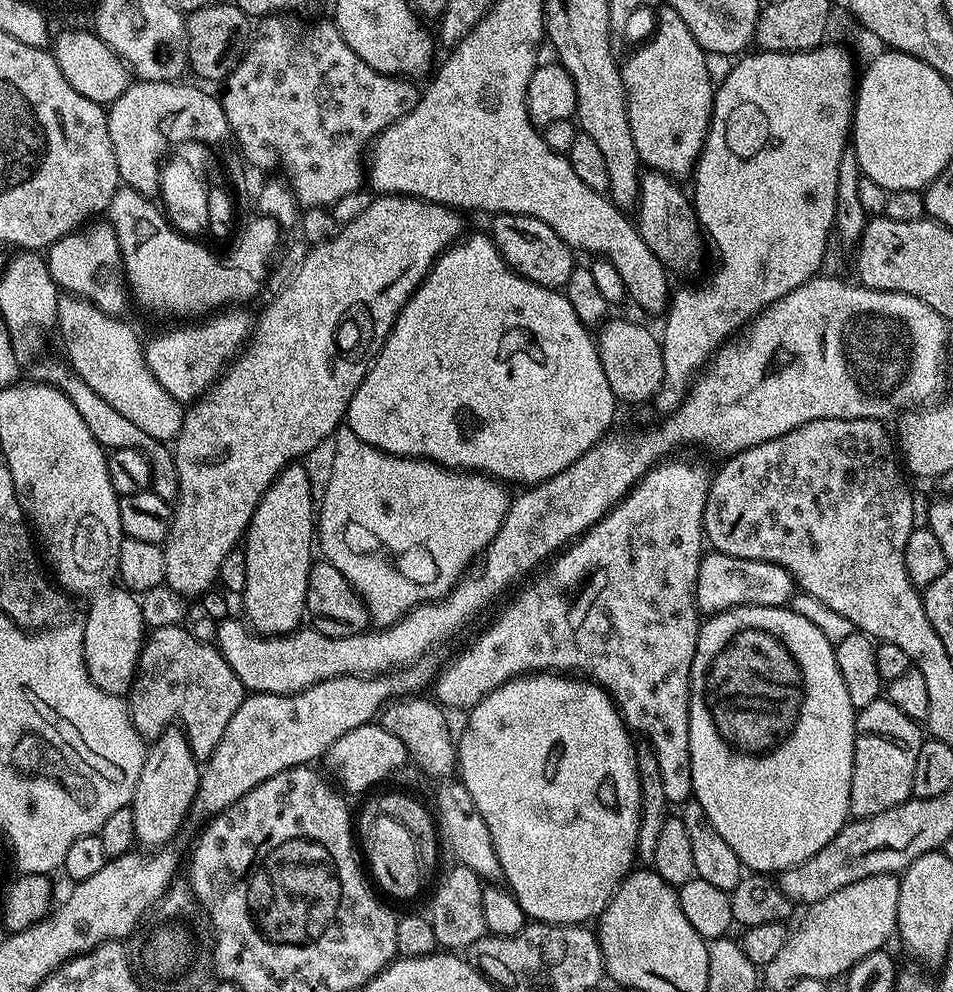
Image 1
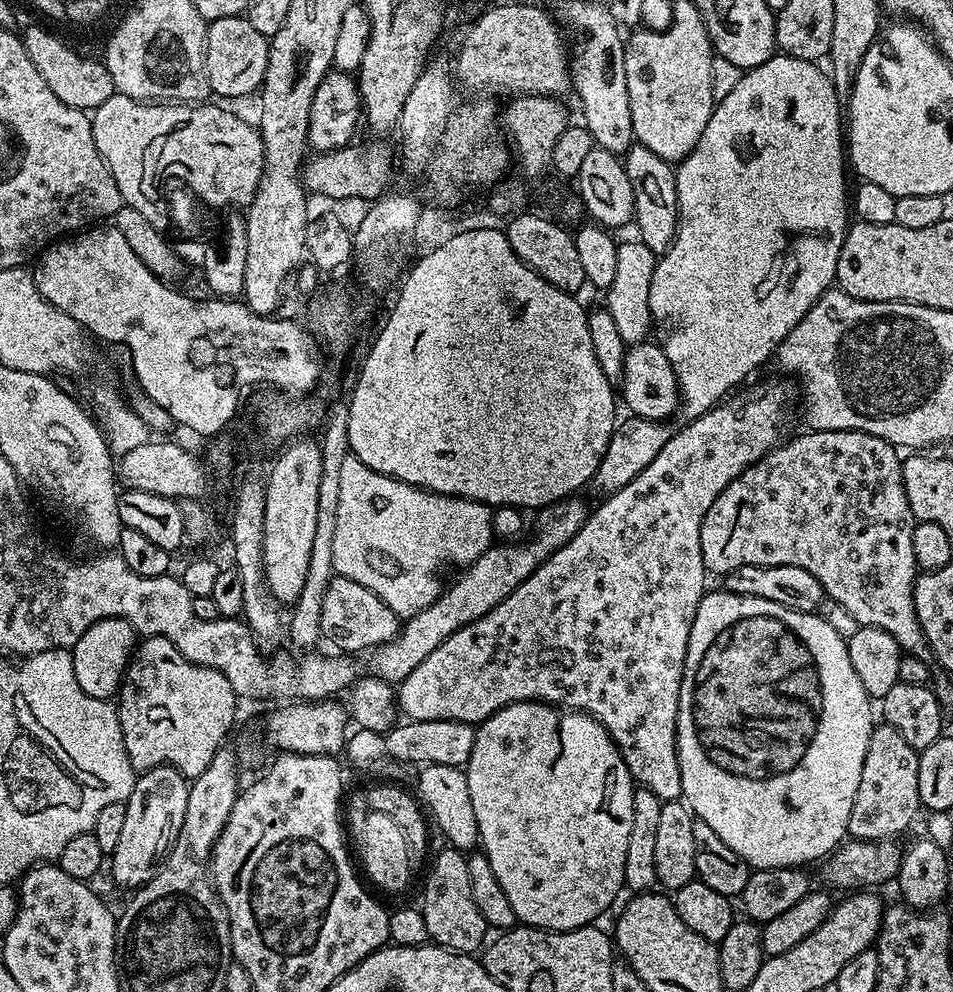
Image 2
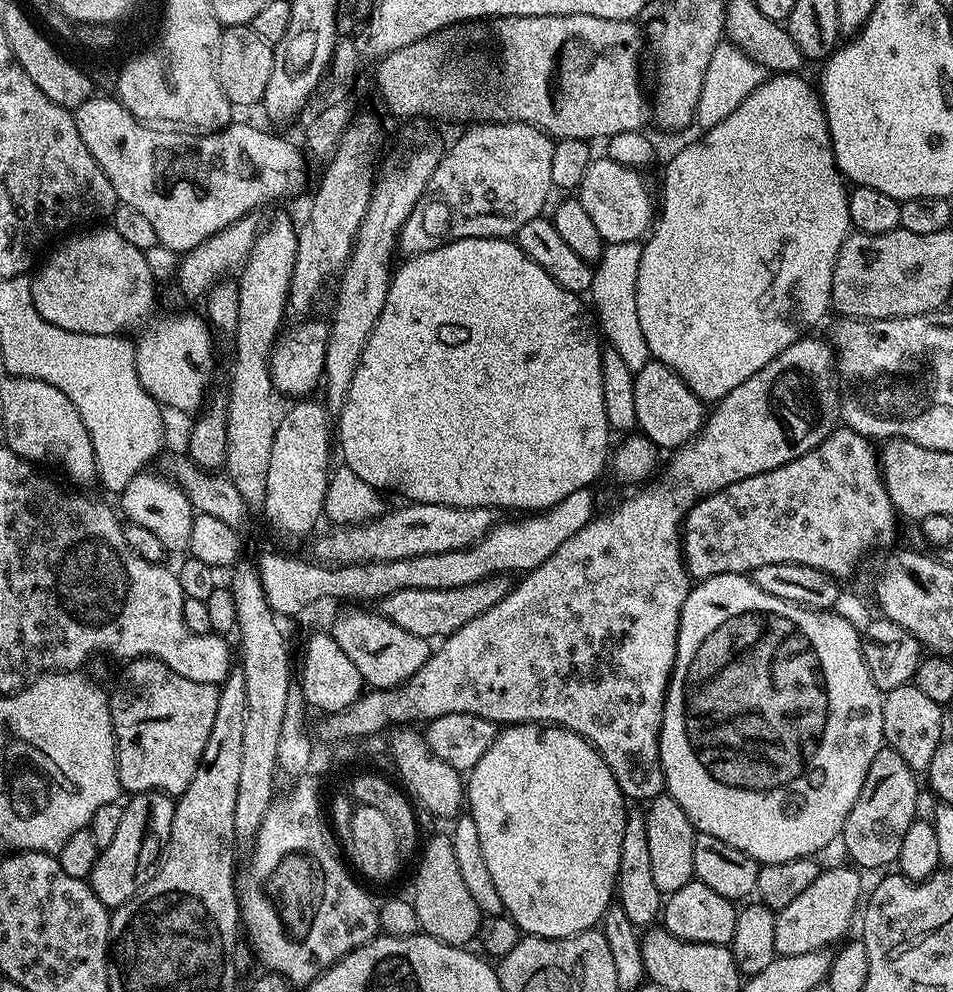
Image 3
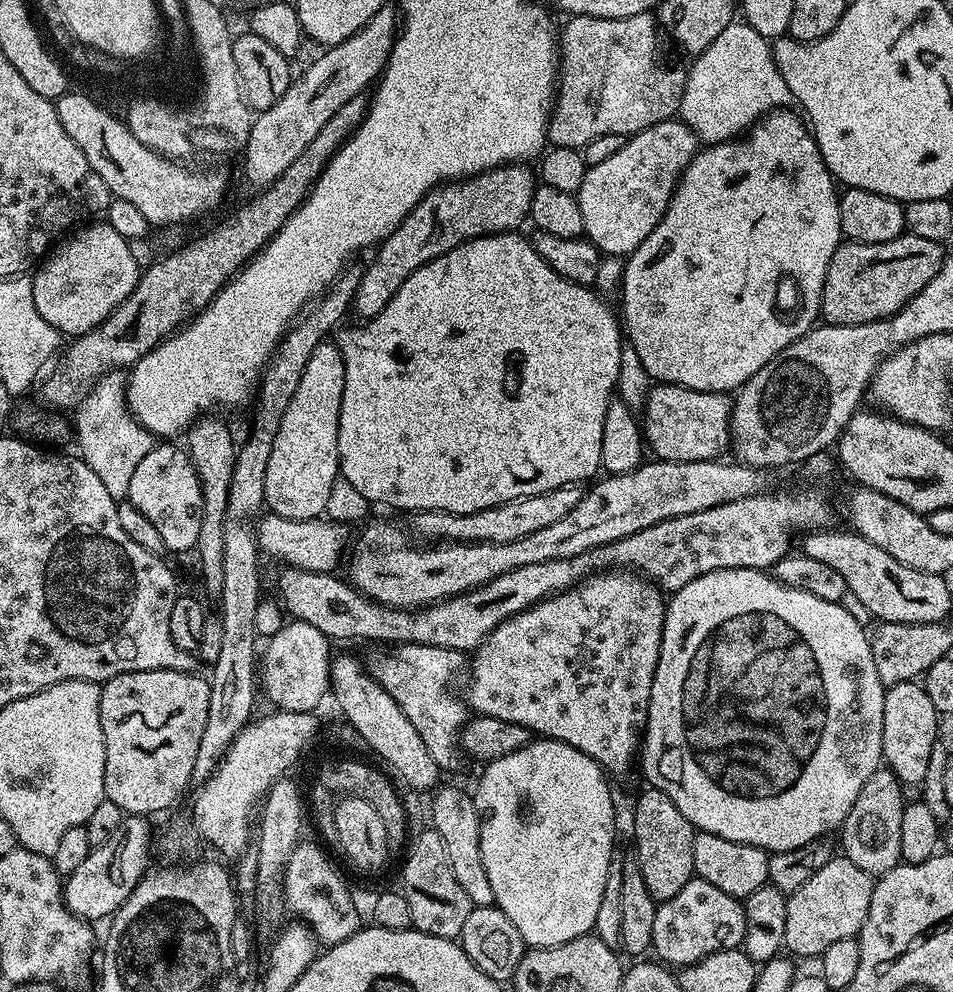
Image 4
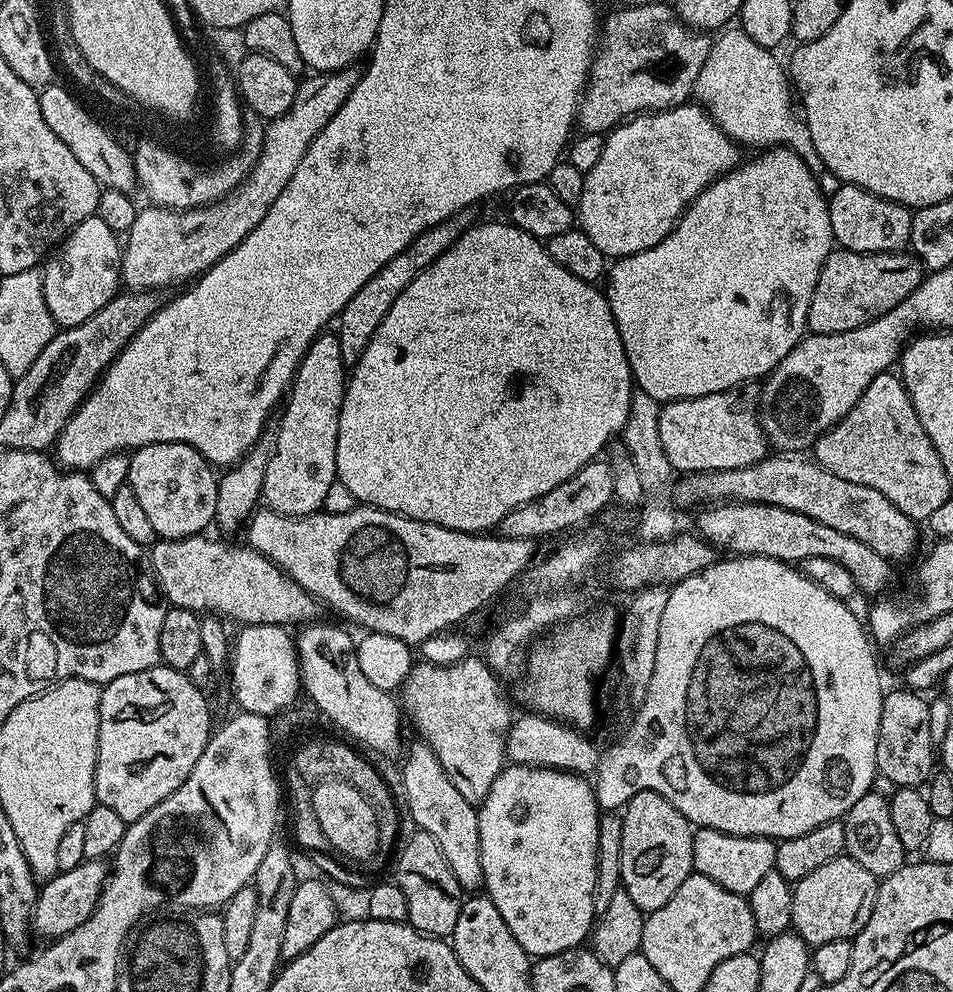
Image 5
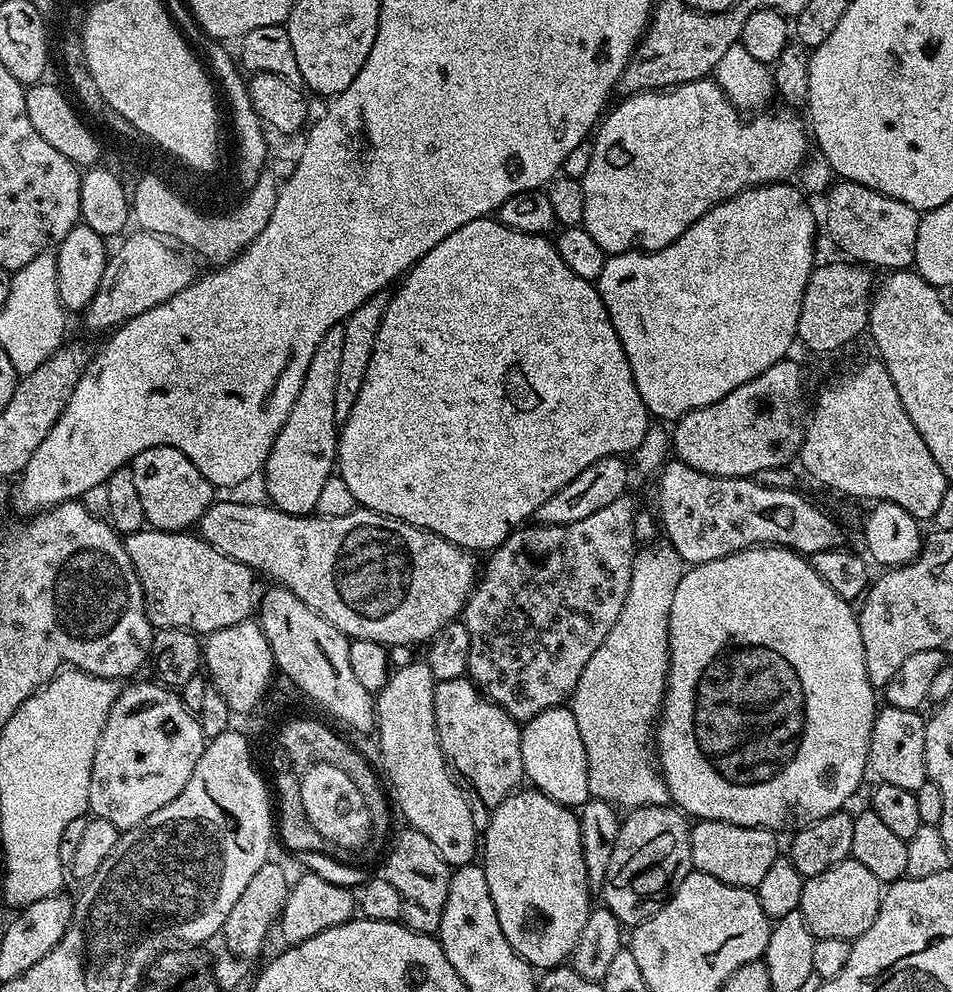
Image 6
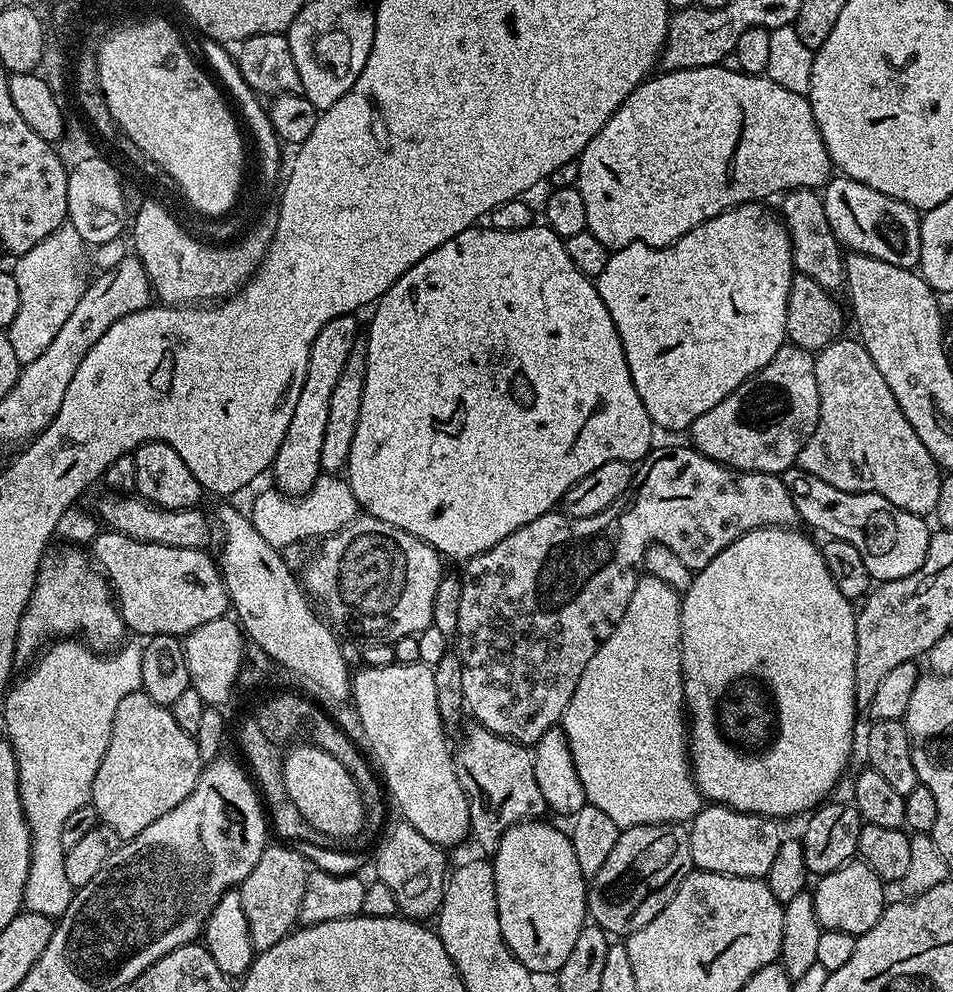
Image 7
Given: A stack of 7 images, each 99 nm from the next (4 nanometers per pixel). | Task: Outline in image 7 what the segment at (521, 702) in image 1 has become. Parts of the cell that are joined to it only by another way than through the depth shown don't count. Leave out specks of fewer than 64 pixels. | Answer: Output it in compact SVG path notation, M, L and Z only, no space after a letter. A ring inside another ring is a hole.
M540 818L521 820L513 828L507 828L494 849L496 860L491 861L494 870L494 886L498 902L498 922L502 926L502 938L529 972L559 973L562 962L574 950L578 934L584 929L588 911L588 890L582 870L578 870L578 858L574 858L574 846L552 824L543 824Z

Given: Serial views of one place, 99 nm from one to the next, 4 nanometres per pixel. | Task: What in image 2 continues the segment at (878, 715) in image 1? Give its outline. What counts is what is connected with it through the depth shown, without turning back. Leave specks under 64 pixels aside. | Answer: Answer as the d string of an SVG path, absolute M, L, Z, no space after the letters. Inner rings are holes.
M880 722L870 734L870 746L866 750L866 762L862 766L862 782L858 782L858 794L854 794L854 806L850 806L848 836L853 840L892 840L899 832L904 832L912 824L916 811L922 805L918 798L918 762L920 753L912 748L894 726Z

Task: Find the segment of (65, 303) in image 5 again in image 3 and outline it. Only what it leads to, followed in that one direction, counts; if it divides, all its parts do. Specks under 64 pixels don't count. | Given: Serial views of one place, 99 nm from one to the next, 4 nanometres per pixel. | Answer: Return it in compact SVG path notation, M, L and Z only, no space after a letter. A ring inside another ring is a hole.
M111 226L96 228L93 232L80 232L62 241L48 257L43 257L44 265L42 260L35 269L36 276L31 277L32 301L38 314L42 314L46 322L71 332L85 332L95 336L127 333L127 328L142 323L156 304L156 280L152 277L151 266L140 260L140 252L141 245L126 242L126 238L122 238L122 234L118 234Z

